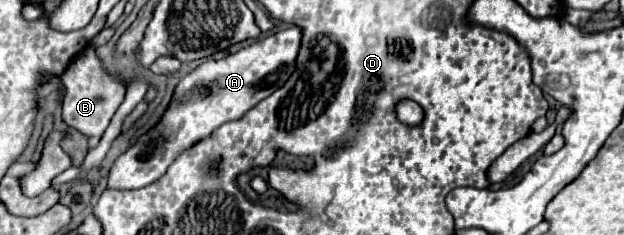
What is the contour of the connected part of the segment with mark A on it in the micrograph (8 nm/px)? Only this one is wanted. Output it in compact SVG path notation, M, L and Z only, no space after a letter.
M291 26L251 46L221 58L207 60L191 74L187 74L175 88L171 104L161 122L143 134L131 148L127 148L111 166L107 176L107 188L113 190L137 190L159 180L167 166L187 148L207 138L215 128L225 122L239 120L247 110L275 92L287 82L295 70L295 58L301 44L301 30Z

